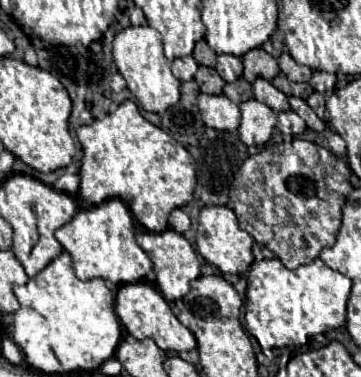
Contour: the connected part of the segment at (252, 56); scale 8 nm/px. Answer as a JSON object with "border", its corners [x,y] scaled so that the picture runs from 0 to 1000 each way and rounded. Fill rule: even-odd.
{"border":[[[706,127],[706,133],[690,133],[679,149],[673,149],[673,207],[684,218],[701,218],[712,207],[740,207],[740,212],[756,212],[778,186],[773,186],[773,170],[767,159],[740,143],[729,127]]]}

